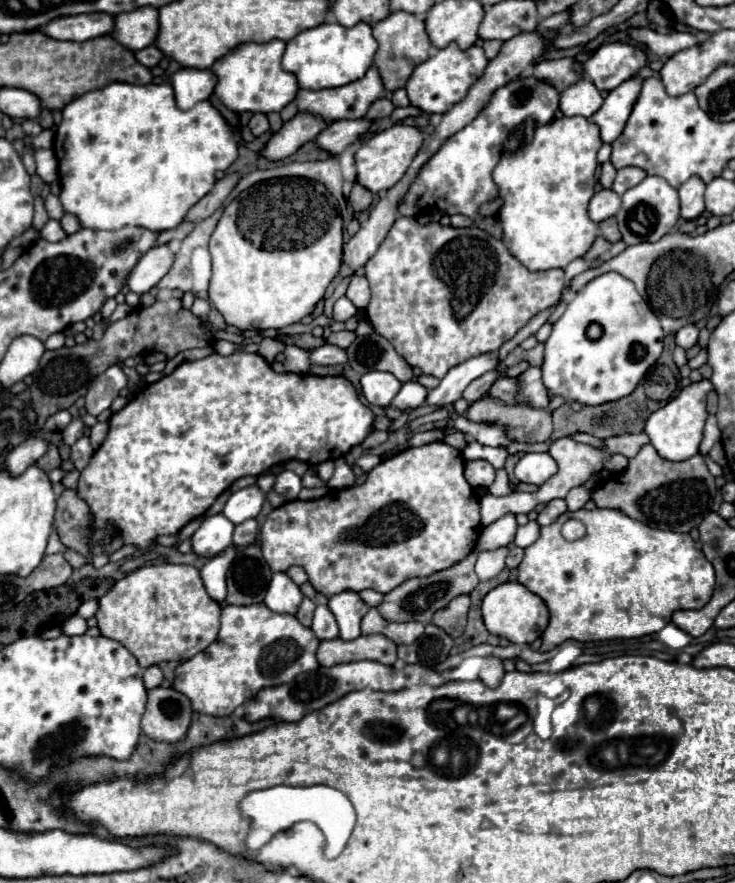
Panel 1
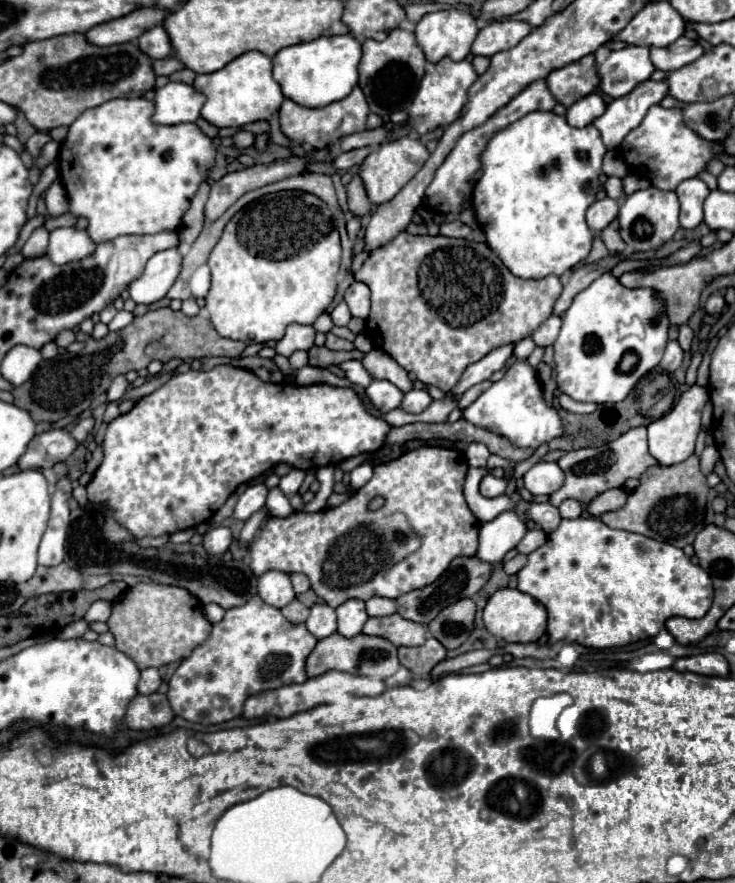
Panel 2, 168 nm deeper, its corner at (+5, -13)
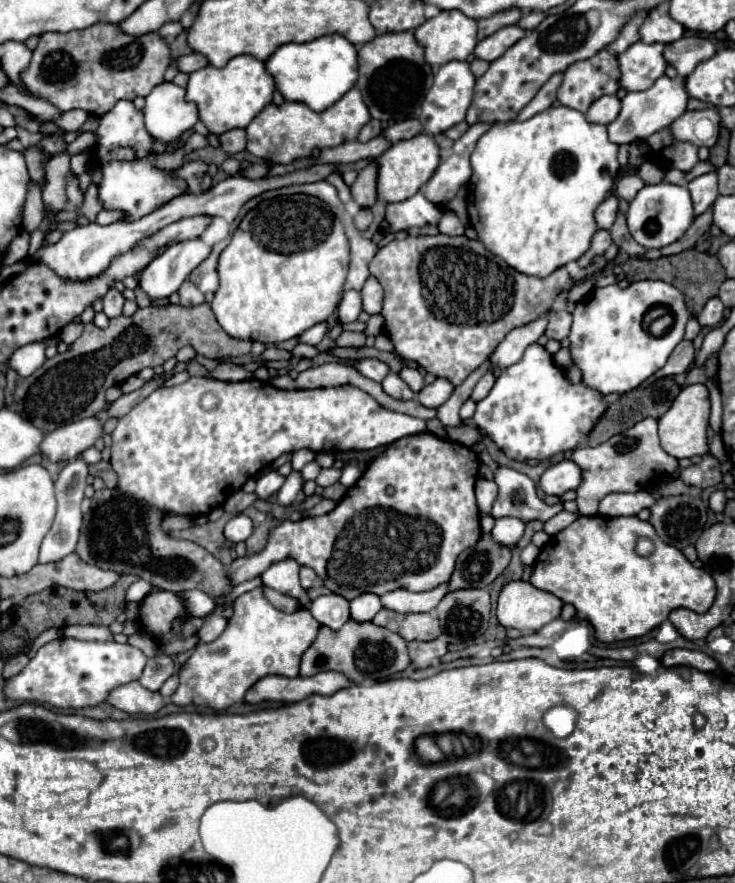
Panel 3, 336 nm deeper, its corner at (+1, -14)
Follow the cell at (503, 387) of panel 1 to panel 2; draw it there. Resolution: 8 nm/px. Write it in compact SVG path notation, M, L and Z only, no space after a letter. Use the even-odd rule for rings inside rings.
M515 359L505 375L463 411L463 417L477 427L491 429L493 433L507 437L513 447L537 449L539 445L549 443L551 439L557 439L561 437L561 433L565 433L559 411L555 407L549 407L549 403L545 401L537 371L527 363L527 359Z

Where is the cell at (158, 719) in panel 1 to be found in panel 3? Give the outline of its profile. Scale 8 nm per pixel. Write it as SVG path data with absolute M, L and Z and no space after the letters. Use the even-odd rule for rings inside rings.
M139 682L113 690L109 702L127 714L157 714L165 706L165 698L159 692L149 692Z

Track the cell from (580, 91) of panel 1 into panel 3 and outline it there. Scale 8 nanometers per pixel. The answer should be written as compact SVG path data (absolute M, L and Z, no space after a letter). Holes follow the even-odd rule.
M601 96L589 106L589 110L585 112L585 118L595 124L609 124L617 118L619 110L621 110L621 104L617 96Z

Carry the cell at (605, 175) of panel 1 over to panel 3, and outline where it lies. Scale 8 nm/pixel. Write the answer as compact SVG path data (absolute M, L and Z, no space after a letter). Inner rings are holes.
M627 174L627 176L621 176L615 184L615 194L617 198L623 198L627 202L631 202L635 198L635 194L645 186L645 182L637 176L637 174Z

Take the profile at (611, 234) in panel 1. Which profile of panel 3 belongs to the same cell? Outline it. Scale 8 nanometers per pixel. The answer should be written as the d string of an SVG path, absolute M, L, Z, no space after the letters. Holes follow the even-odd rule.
M621 200L621 206L619 206L619 214L617 214L617 220L613 224L613 228L609 230L611 232L611 238L613 238L613 244L619 248L619 250L625 250L627 254L631 256L641 256L645 252L645 248L641 244L637 244L629 230L627 230L627 224L625 224L625 212L627 212L627 202Z

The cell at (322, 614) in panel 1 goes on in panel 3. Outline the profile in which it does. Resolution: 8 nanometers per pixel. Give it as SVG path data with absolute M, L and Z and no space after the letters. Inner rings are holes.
M337 594L319 596L311 602L309 612L321 626L339 630L349 620L349 602Z

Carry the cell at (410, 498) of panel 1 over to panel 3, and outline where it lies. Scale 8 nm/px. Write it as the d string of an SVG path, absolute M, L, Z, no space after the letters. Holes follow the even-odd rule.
M433 434L401 438L369 464L365 474L333 512L323 516L307 516L299 522L281 522L269 532L267 544L261 552L233 560L229 566L229 578L233 578L235 586L261 576L275 562L291 558L301 566L313 568L325 582L327 590L347 600L353 600L365 592L381 596L399 588L409 592L433 590L451 578L457 556L475 546L481 538L479 508L473 494L479 464L479 456L471 448L457 442L451 444L449 440L441 440ZM387 488L393 488L393 494L387 494Z

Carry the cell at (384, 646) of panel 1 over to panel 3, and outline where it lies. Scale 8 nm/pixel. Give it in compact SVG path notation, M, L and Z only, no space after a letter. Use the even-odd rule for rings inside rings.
M349 620L339 630L321 626L317 640L309 646L309 650L301 658L301 676L315 676L325 670L337 670L343 672L355 684L367 684L403 672L407 666L409 666L407 642L399 634L393 634L391 630L385 630L381 626L373 626L373 622L359 624Z

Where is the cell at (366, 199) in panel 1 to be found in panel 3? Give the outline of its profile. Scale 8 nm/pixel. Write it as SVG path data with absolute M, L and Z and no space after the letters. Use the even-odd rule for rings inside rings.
M371 162L367 168L363 168L357 174L357 180L351 186L351 194L353 200L361 206L361 208L371 208L375 204L375 184L377 184L377 164Z

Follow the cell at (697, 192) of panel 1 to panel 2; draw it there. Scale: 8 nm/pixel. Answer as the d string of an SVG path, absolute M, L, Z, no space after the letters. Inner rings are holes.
M685 179L675 189L679 201L681 201L681 227L683 229L695 229L703 221L703 201L711 193L711 189L699 179Z

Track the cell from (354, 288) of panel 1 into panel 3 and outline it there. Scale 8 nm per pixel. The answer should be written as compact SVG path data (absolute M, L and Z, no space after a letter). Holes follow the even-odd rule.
M369 276L365 286L361 288L361 302L363 302L363 310L367 314L379 314L381 312L381 298L383 298L383 290L381 284L377 282L377 278Z

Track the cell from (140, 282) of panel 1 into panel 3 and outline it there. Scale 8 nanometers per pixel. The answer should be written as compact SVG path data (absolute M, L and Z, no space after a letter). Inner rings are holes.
M199 238L169 246L139 276L139 288L149 300L167 298L179 290L187 276L209 256L211 246Z

